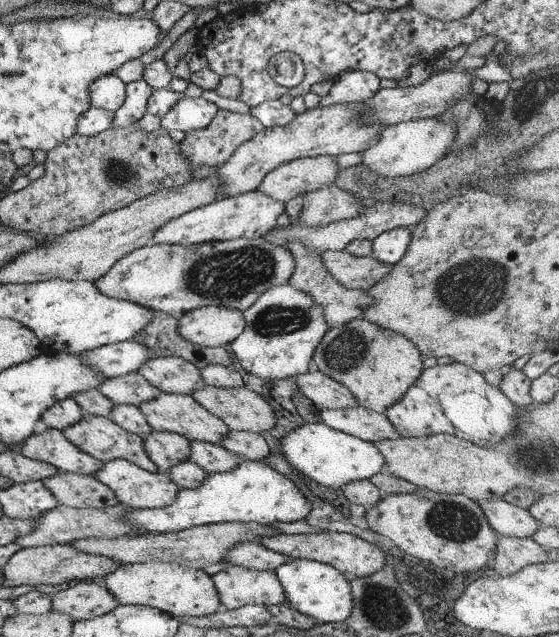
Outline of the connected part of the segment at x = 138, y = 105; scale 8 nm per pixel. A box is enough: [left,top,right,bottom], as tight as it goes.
[111,80,154,128]

